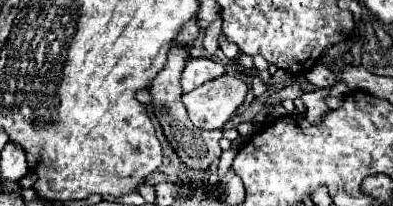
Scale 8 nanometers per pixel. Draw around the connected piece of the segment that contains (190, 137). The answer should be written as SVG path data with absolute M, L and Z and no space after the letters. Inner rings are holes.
M173 42L171 50L167 54L167 64L163 66L163 70L149 84L151 106L155 106L153 114L159 120L159 124L163 128L163 134L167 136L167 140L171 142L171 146L175 148L175 152L179 154L179 158L185 162L185 166L193 168L193 170L207 170L221 156L219 138L223 134L221 134L221 130L199 130L187 118L187 110L185 110L185 106L181 102L181 94L183 92L181 92L181 84L179 84L179 78L181 78L181 72L185 68L187 60L189 60L189 48L179 46L179 44Z

